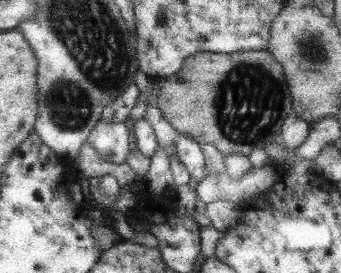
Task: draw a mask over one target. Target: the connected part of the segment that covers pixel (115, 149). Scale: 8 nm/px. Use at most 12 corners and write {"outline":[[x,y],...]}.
{"outline":[[102,119],[88,143],[105,161],[127,163],[133,140],[125,122]]}

